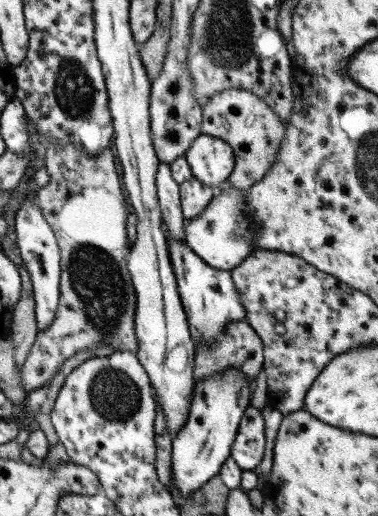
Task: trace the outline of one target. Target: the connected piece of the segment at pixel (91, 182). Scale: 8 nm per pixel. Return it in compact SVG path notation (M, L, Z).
M54 141L53 146L49 146L44 154L45 169L47 175L49 175L49 182L38 189L35 192L35 200L37 200L37 206L41 210L41 216L45 218L45 223L51 228L53 236L58 248L59 261L61 267L59 289L58 289L58 304L51 319L51 325L43 331L37 331L35 335L34 342L30 345L29 353L25 360L23 360L23 366L21 366L20 371L20 381L24 390L33 391L34 389L44 387L45 385L51 384L55 375L61 365L65 363L70 357L73 357L75 353L85 351L85 349L97 349L98 354L107 354L110 352L115 352L117 350L131 351L131 353L136 353L137 351L137 340L134 336L134 315L135 315L135 292L130 280L129 270L126 268L126 256L130 251L130 244L127 241L127 235L125 234L125 220L127 214L129 213L129 208L127 209L127 203L123 198L123 193L121 193L121 183L119 183L119 177L115 173L115 165L113 165L113 156L108 148L104 153L97 155L89 155L81 152L80 148L71 146L66 146L65 149L57 149L56 142Z

